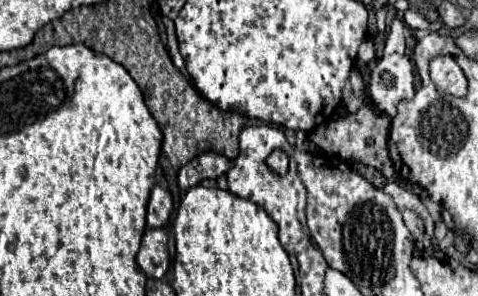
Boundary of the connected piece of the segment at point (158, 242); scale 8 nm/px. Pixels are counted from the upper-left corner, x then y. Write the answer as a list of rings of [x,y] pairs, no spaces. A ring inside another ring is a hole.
[[[147,229],[137,253],[137,265],[151,279],[161,279],[169,267],[165,229]]]

